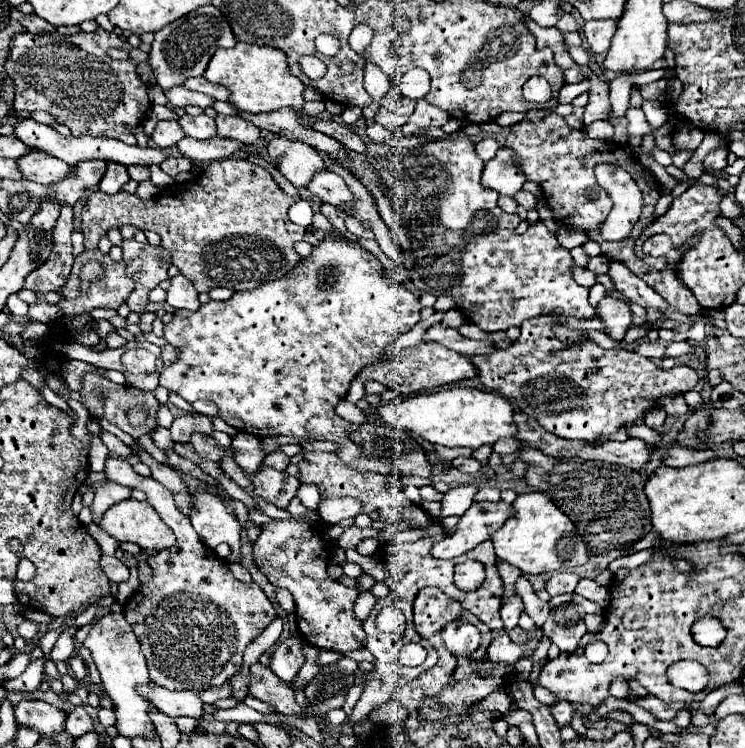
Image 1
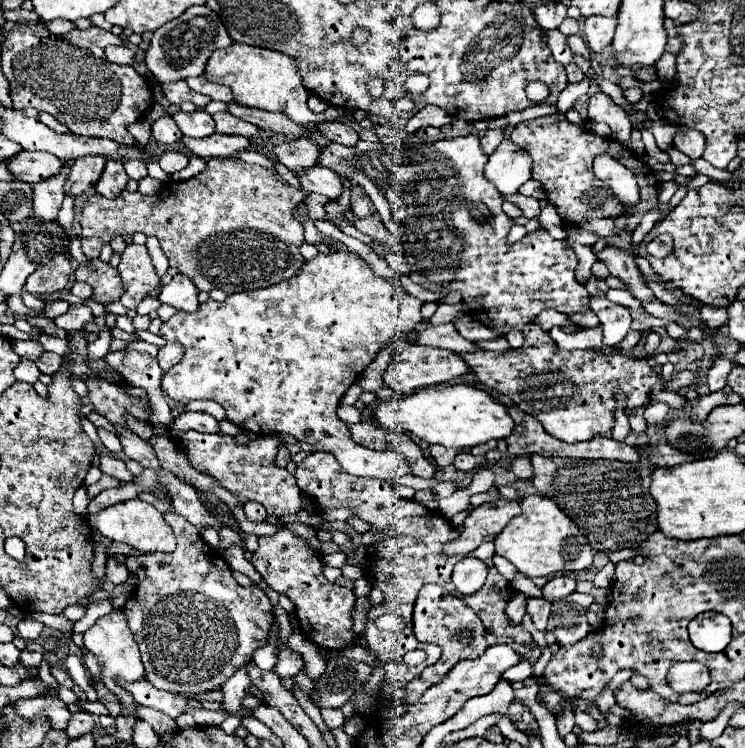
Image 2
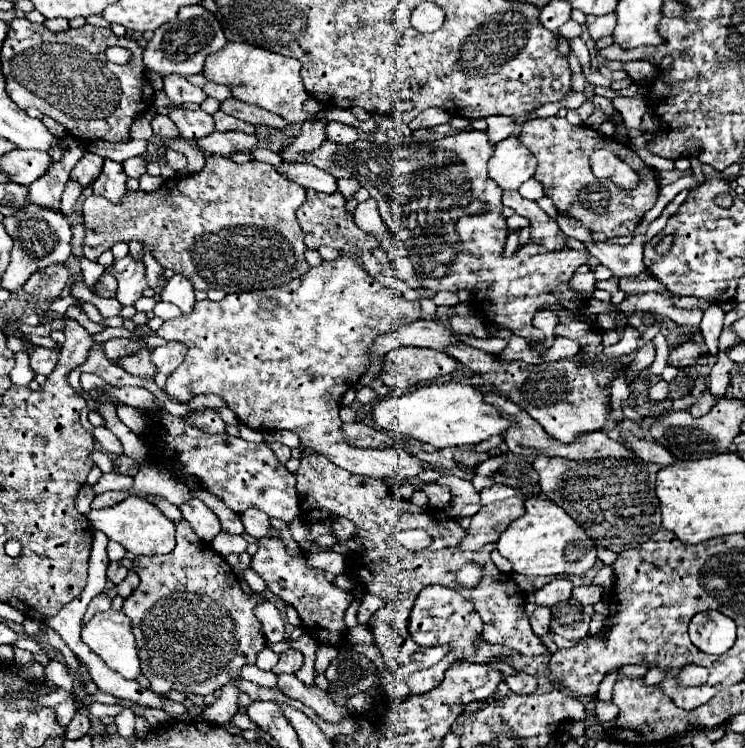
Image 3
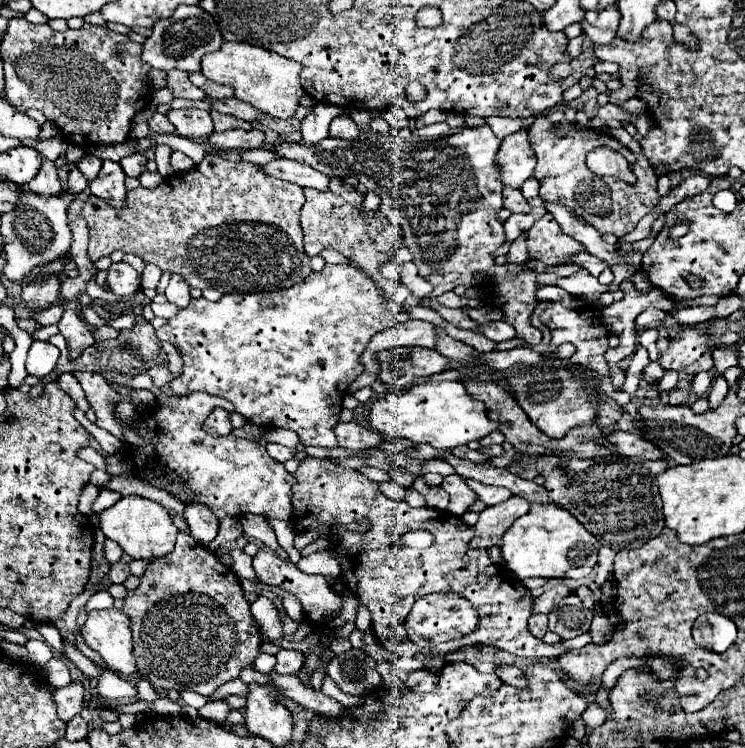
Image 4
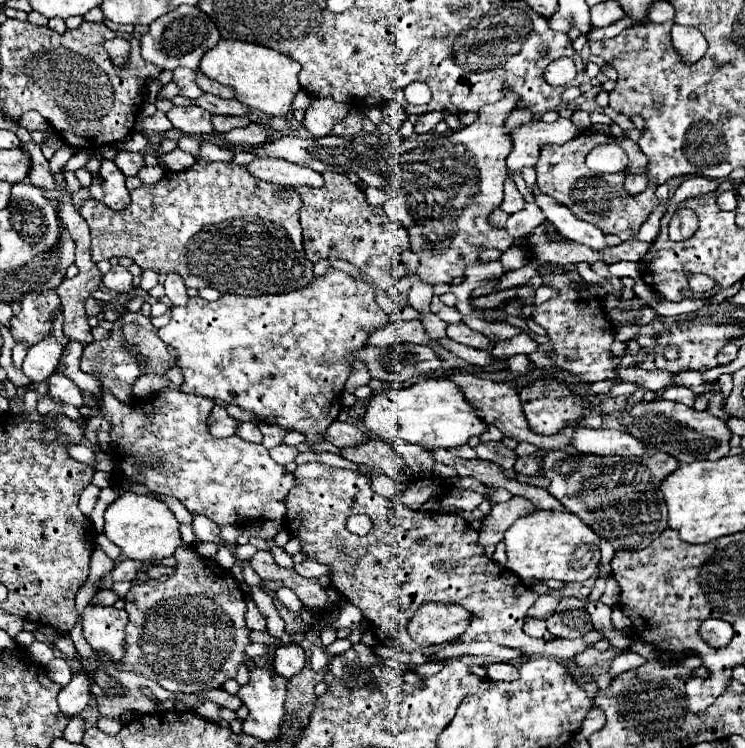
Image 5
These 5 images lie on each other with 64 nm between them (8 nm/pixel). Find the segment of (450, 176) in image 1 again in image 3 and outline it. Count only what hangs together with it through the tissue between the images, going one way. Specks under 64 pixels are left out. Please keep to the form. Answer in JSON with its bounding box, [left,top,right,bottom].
[308,130,600,340]

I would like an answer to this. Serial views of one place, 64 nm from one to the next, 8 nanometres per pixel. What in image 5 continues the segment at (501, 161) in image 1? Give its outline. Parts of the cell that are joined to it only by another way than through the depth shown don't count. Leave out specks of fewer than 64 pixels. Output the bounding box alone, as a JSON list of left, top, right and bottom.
[506,118,578,180]

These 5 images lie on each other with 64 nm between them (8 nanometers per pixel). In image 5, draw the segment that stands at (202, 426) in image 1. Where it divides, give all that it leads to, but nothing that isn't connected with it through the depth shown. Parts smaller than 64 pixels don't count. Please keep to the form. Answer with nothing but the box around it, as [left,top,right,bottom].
[208,406,238,438]

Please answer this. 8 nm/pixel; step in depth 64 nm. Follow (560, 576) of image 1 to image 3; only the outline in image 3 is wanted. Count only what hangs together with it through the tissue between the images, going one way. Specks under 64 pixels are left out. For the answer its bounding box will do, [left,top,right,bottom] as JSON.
[534,578,574,606]

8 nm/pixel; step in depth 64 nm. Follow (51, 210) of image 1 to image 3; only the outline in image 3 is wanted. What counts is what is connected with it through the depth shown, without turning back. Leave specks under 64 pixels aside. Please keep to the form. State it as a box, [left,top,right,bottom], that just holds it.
[28,150,84,210]

